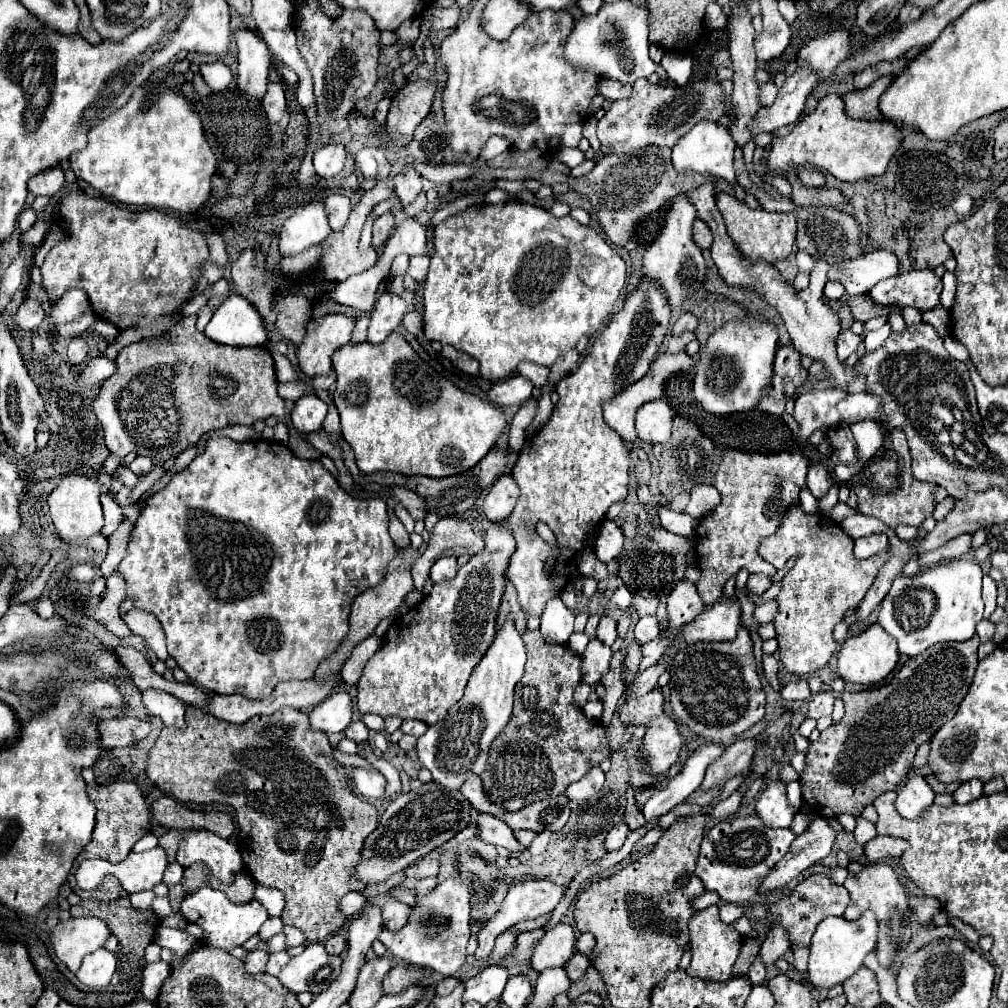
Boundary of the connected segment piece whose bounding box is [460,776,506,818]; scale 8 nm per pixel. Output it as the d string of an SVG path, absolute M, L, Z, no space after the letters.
M480 776L470 778L470 780L466 782L466 786L462 786L460 792L464 794L464 798L466 798L476 810L490 812L490 814L494 814L494 816L498 816L498 818L502 818L504 812L506 812L506 810L502 810L502 808L496 808L496 804L492 804L492 802L486 798L484 788L482 788L482 782L480 782Z

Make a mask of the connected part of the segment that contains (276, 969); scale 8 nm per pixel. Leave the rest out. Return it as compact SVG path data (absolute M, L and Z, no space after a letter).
M274 952L274 954L270 954L270 958L268 958L266 972L268 972L268 974L278 976L278 974L280 974L280 970L282 970L282 966L286 966L288 962L290 962L288 952Z

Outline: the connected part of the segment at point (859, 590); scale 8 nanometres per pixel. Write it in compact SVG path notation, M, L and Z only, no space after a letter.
M794 504L786 510L786 514L784 514L778 530L774 532L774 536L764 538L762 546L758 548L762 558L768 560L776 570L780 566L784 566L788 558L796 556L794 566L780 580L780 592L776 596L778 612L774 618L774 626L776 626L776 634L778 634L776 638L778 638L778 646L780 646L778 648L780 660L782 660L784 668L792 674L800 674L800 676L810 674L810 672L816 672L828 664L830 656L836 650L836 642L832 638L834 626L844 618L844 612L848 608L858 608L864 594L872 586L880 566L888 558L888 550L886 550L884 554L878 554L874 558L856 560L852 554L852 548L854 548L854 540L840 528L838 522L826 518L824 514L806 514L800 504Z

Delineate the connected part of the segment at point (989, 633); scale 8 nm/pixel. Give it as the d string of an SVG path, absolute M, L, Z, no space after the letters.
M980 620L976 626L976 634L980 636L982 642L988 642L994 636L994 624L990 624L988 620Z

